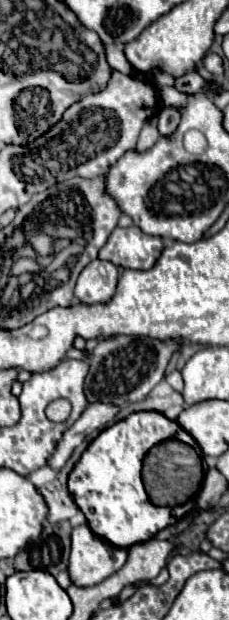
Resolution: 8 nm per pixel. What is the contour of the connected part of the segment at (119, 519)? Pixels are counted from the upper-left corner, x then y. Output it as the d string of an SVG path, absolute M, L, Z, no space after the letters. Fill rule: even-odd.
M140 411L140 413L132 413L130 417L114 423L112 427L104 429L90 445L88 449L82 453L80 461L74 465L70 477L68 477L68 489L70 495L74 497L74 503L78 505L78 509L86 515L88 527L104 541L108 541L114 547L122 547L122 549L130 549L132 545L138 543L146 543L150 541L158 531L166 529L168 525L174 525L180 517L186 515L186 507L156 507L148 501L148 495L144 491L142 485L142 477L140 477L140 469L142 469L142 459L144 455L156 445L166 441L168 437L176 437L180 425L176 425L176 421L166 419L164 415L156 413L156 411Z

